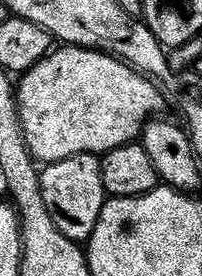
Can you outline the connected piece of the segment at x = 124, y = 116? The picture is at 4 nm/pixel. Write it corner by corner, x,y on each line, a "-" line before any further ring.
59,45
30,70
21,71
16,82
16,101
18,119
22,125
22,135
31,158
45,164
64,160
77,154
103,155
107,150
133,142
141,135
142,126
151,116
157,115
154,106
161,111
164,106
164,94
160,90
150,90
151,79
126,62
107,54
105,50
95,50
88,46

